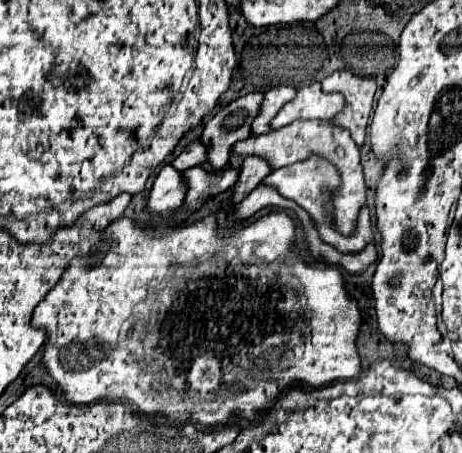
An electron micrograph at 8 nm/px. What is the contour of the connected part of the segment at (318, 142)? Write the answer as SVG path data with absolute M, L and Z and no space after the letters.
M297 120L295 124L289 124L287 128L281 128L279 132L267 132L261 136L249 136L247 140L241 140L231 148L231 154L239 156L259 156L263 158L271 170L303 162L311 156L323 158L329 164L333 164L341 176L341 184L331 192L331 220L333 228L339 230L339 234L349 236L355 232L359 210L367 204L365 200L365 182L363 182L363 170L359 162L359 148L355 148L355 142L343 128L331 128L331 122L319 122L319 120Z

